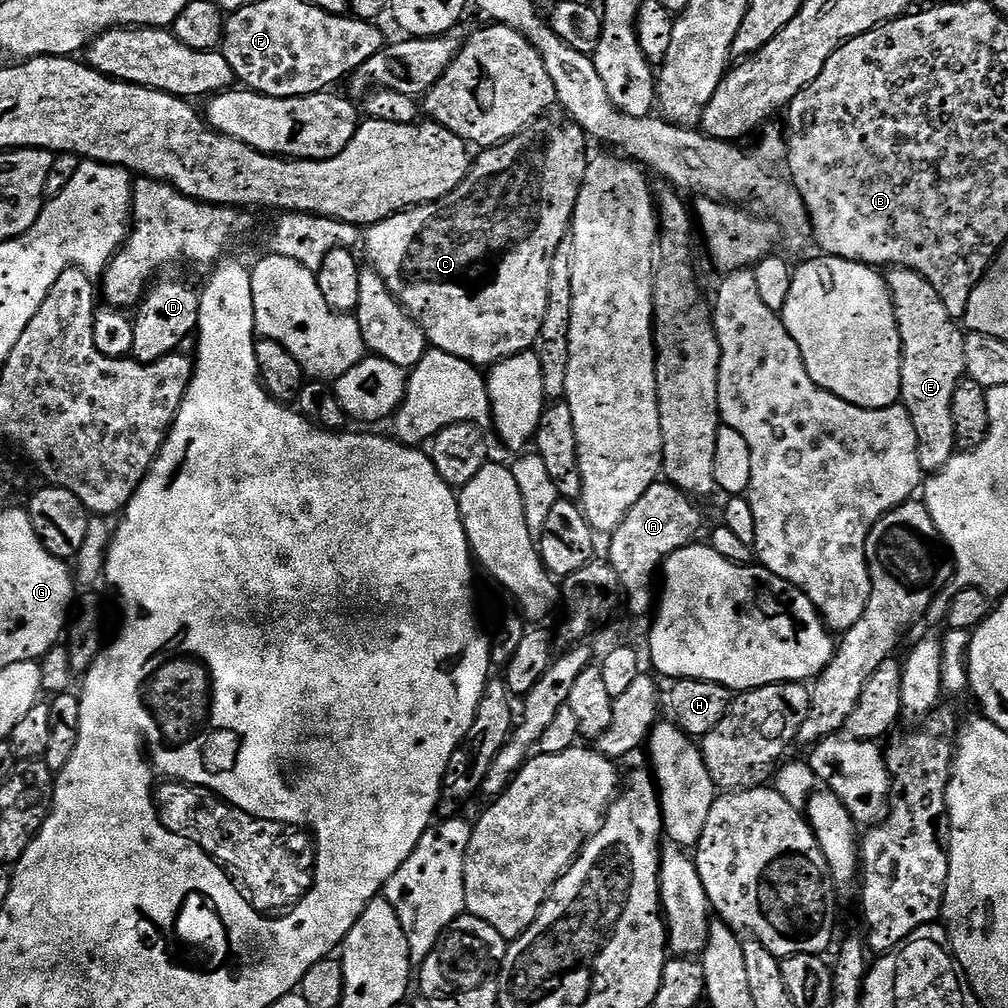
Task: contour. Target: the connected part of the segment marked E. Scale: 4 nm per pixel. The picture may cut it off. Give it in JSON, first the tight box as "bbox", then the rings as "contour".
{"bbox":[886,268,966,474],"contour":[[[892,268],[889,273],[887,273],[886,279],[894,302],[898,334],[902,342],[902,386],[900,387],[899,403],[903,404],[905,410],[910,414],[910,422],[914,422],[914,434],[918,434],[918,462],[926,474],[931,474],[942,470],[942,466],[946,466],[950,462],[950,458],[956,455],[958,451],[956,435],[954,434],[954,410],[952,407],[954,406],[954,392],[958,390],[961,380],[965,379],[966,376],[966,342],[964,341],[966,332],[950,314],[950,310],[946,310],[946,302],[942,302],[942,298],[938,298],[938,290],[934,290],[934,286],[930,286],[930,282],[926,282],[926,278],[922,278],[922,274],[918,274],[909,268]]]}

